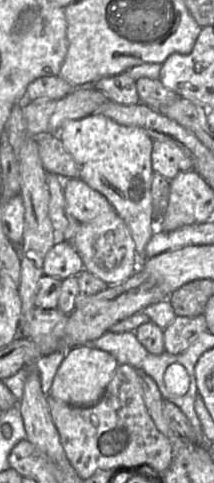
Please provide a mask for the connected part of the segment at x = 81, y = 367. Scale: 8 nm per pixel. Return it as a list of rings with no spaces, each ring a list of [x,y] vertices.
[[[84,344],[68,349],[60,364],[49,391],[49,395],[66,404],[77,407],[91,407],[99,402],[114,375],[119,363],[106,351],[91,344]]]

